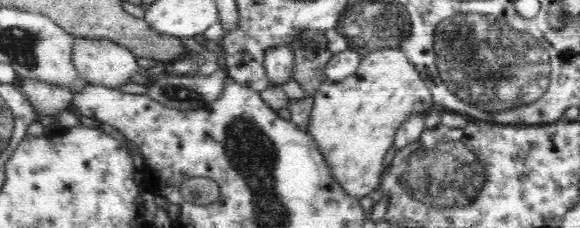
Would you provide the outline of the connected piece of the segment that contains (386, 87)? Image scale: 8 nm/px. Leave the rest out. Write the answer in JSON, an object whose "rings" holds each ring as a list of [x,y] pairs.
{"rings":[[[373,47],[368,55],[361,58],[353,75],[341,81],[325,81],[314,95],[311,119],[306,131],[320,145],[334,177],[342,184],[345,191],[358,198],[365,197],[380,185],[383,161],[387,151],[395,143],[395,135],[401,125],[411,115],[425,114],[435,108],[429,88],[421,79],[421,74],[409,60],[405,50],[400,48]]]}

